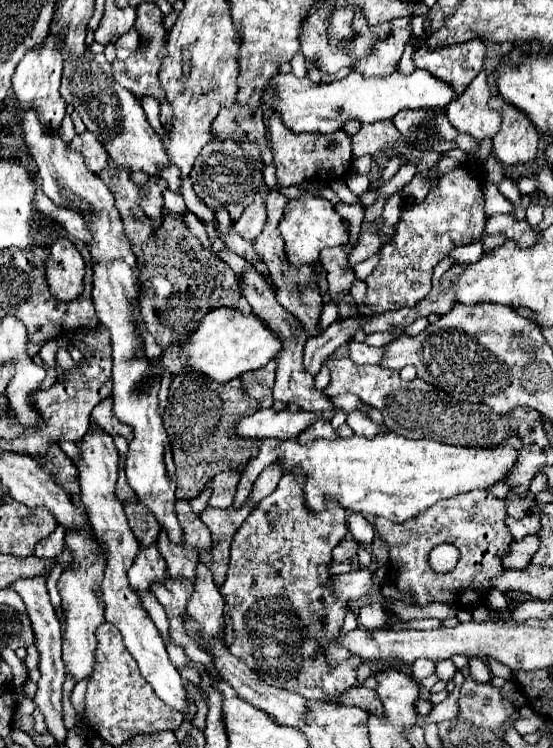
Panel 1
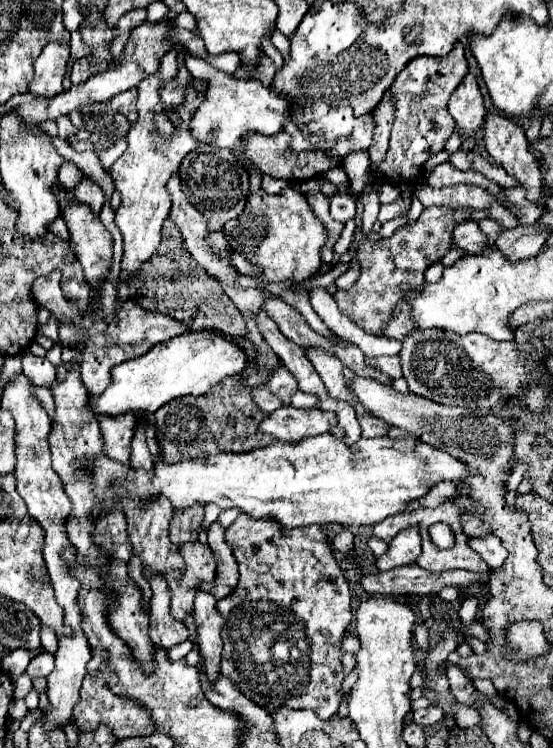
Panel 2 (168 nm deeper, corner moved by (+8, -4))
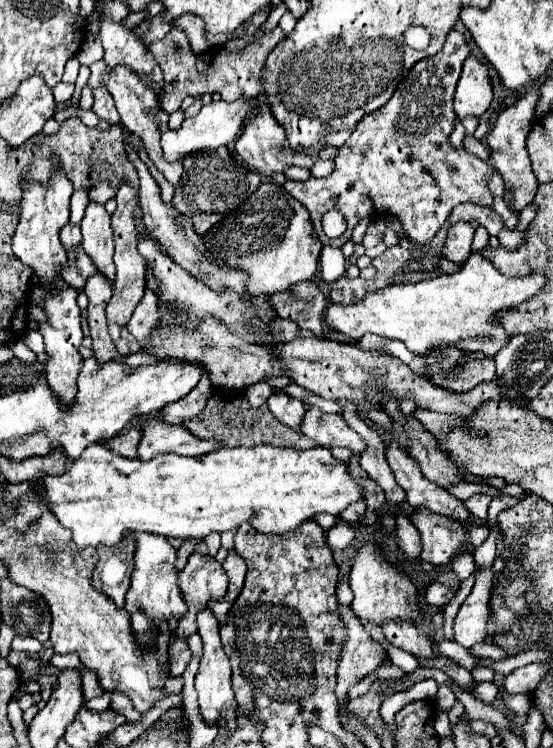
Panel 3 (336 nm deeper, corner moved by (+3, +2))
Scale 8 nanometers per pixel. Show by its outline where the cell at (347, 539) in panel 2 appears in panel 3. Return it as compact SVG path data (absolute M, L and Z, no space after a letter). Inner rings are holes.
M359 500L359 502L355 502L355 504L351 504L349 508L345 508L345 512L341 512L341 516L339 516L339 520L341 522L345 522L345 524L351 524L351 526L355 526L355 524L361 524L361 520L363 520L363 516L365 516L365 502L363 500Z

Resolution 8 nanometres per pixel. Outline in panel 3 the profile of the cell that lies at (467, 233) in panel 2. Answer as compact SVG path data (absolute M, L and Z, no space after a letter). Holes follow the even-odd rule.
M453 224L447 232L447 240L443 246L443 254L447 260L463 264L471 254L473 242L473 226L471 224Z

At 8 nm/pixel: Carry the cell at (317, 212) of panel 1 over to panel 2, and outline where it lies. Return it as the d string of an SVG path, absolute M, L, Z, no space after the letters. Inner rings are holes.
M286 188L278 194L268 194L264 190L248 194L248 202L244 212L226 222L222 228L228 240L228 252L238 252L246 256L246 260L260 268L264 282L302 282L312 278L322 262L320 262L320 246L324 244L326 230L316 222L312 210L308 210L308 202L304 196L292 188Z

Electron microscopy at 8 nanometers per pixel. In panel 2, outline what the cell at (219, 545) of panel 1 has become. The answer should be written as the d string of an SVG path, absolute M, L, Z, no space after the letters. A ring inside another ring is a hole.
M214 522L208 532L208 544L218 560L218 570L216 570L216 582L214 584L204 584L202 590L210 592L214 598L222 600L226 598L238 584L238 562L232 554L232 548L224 540L224 528Z

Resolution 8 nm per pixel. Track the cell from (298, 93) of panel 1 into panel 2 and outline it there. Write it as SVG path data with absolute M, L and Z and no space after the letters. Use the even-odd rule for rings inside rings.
M188 54L186 66L192 76L208 82L206 96L190 118L190 132L198 142L216 148L232 148L234 142L240 140L240 136L244 136L248 130L264 136L282 132L284 118L288 116L290 110L288 100L280 98L278 94L274 94L270 88L262 86L256 80L236 80L234 76L218 72L214 66L210 66L206 60L198 56Z

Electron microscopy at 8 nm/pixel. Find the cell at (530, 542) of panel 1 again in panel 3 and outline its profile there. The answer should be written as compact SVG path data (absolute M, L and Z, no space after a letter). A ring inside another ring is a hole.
M471 524L469 528L469 540L473 542L473 546L481 546L489 536L489 528L485 524Z

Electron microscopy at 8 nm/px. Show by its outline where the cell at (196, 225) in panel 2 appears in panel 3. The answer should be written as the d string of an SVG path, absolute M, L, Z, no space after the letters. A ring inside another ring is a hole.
M109 68L107 74L101 76L101 80L105 82L105 88L113 94L115 98L115 106L121 114L121 124L133 132L133 134L145 144L147 148L147 154L151 158L151 162L157 166L157 170L165 176L165 180L175 188L179 184L179 178L181 178L181 172L183 172L183 160L175 160L175 162L167 162L167 160L161 160L161 145L160 138L161 132L155 124L155 116L159 111L158 96L153 90L145 88L145 85L141 82L139 77L132 72L129 68Z

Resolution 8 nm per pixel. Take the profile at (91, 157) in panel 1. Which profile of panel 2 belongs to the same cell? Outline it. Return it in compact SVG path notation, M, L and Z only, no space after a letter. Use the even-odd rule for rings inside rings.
M84 178L82 184L76 188L76 202L86 204L94 214L100 214L100 210L102 210L106 200L104 200L102 188L94 180Z

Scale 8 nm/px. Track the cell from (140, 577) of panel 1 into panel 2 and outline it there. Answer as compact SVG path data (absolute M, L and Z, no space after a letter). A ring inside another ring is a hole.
M144 570L146 580L152 586L152 606L150 606L150 638L156 646L172 648L186 642L190 632L182 622L176 622L170 614L170 590L162 576L154 576Z

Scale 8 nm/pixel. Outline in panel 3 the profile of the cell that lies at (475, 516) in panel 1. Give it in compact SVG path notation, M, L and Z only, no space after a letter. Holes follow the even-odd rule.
M417 508L409 520L421 532L421 558L425 562L447 566L461 550L467 548L467 528L449 516L435 514L429 508Z

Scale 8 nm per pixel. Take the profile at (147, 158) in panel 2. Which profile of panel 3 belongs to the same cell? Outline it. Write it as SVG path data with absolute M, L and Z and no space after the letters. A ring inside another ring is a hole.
M125 182L125 184L121 184L121 188L117 192L117 210L111 216L111 226L115 232L117 276L113 282L113 298L107 304L107 322L109 322L109 334L111 334L113 342L119 340L119 332L127 326L135 306L141 302L143 292L145 292L145 258L137 250L137 244L139 244L143 232L137 228L137 220L133 220L133 208L139 208L139 188L133 188Z

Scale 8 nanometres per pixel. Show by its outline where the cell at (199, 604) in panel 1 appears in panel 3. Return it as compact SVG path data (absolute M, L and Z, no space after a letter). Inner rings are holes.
M203 608L201 612L197 612L197 626L199 626L199 634L201 634L203 644L205 644L201 664L199 664L199 672L195 676L195 688L199 692L201 716L207 722L217 722L225 714L227 722L229 722L229 728L233 730L235 728L237 702L235 702L235 696L233 696L233 690L231 690L231 664L229 664L229 658L227 658L227 654L223 650L223 644L221 644L217 618L213 616L213 612L209 612L209 608Z

